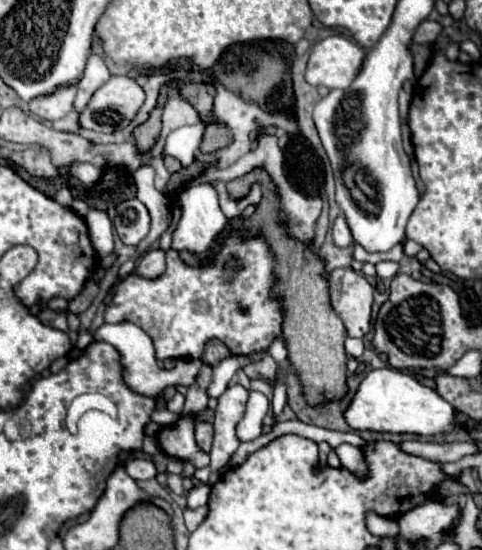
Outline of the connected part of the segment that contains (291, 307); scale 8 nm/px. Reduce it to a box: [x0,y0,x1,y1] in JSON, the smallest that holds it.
[226,169,346,405]

